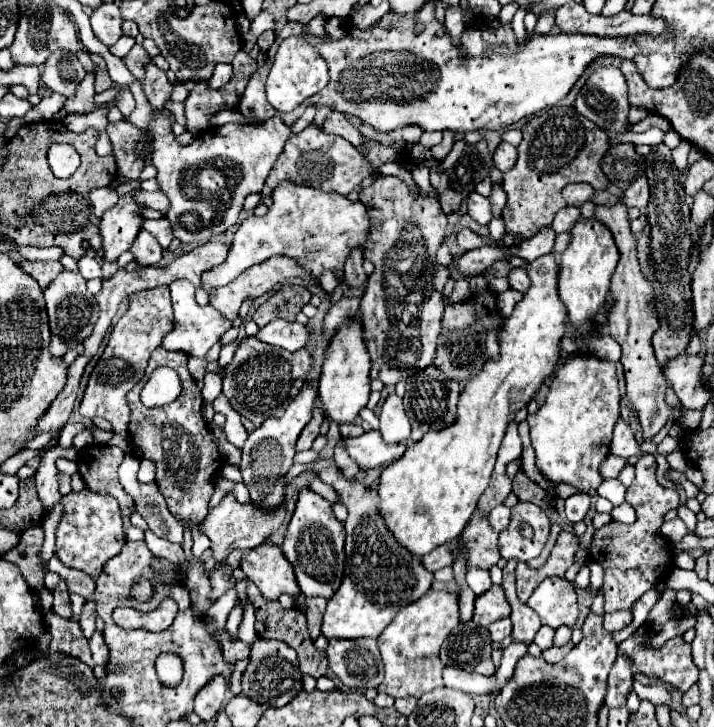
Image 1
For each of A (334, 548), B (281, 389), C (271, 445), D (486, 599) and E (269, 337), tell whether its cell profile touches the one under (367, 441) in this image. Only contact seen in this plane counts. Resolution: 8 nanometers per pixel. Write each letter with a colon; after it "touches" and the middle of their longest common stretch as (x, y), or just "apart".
A: apart
B: apart
C: apart
D: apart
E: apart

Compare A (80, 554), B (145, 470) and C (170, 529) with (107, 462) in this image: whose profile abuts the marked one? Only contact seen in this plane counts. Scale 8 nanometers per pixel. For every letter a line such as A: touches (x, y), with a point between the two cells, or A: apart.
A: touches (118, 508)
B: apart
C: touches (121, 483)

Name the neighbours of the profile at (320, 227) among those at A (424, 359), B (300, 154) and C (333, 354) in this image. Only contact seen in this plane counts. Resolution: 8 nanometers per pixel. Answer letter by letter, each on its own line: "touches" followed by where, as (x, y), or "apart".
A: touches (369, 223)
B: touches (309, 185)
C: apart

